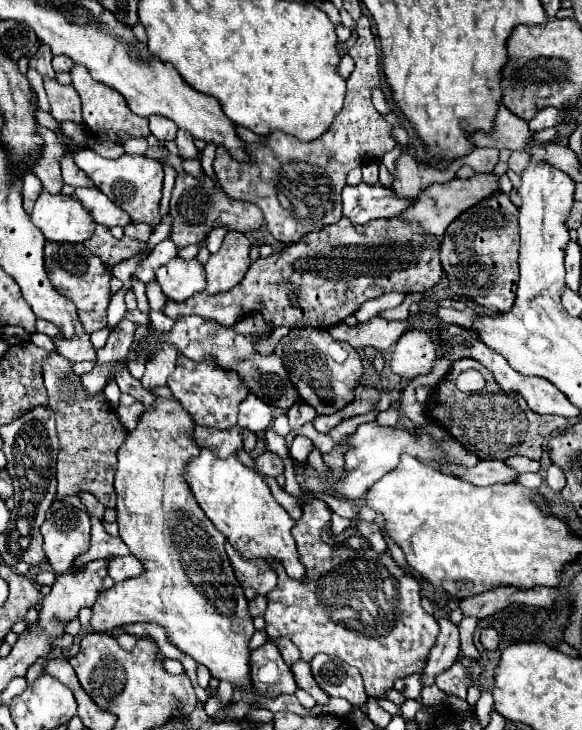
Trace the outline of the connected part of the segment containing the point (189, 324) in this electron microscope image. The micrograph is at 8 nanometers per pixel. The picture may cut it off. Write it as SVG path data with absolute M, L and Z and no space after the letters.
M248 314L248 318L242 318L232 328L218 326L216 322L204 320L200 316L184 316L184 318L176 320L176 324L172 326L172 330L168 334L160 334L160 332L152 330L152 334L148 338L148 352L154 350L156 342L172 342L178 346L180 354L184 354L192 360L204 360L208 356L214 356L220 366L224 366L226 370L238 372L242 382L250 388L252 394L256 394L258 398L268 402L268 406L272 406L274 410L286 412L290 406L294 406L300 400L300 396L298 396L296 388L292 386L288 372L282 366L282 360L276 354L260 356L254 350L256 338L266 338L272 332L272 328L268 328L268 326L270 324L264 322L260 318L260 314Z

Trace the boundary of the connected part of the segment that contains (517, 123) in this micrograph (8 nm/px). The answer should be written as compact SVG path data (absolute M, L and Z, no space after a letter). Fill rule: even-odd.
M504 106L498 110L498 118L494 122L492 134L472 134L472 142L476 146L488 146L488 148L508 148L508 150L524 150L530 146L534 132L528 128L528 122L522 118L516 118L516 114L508 112ZM498 124L498 126L496 126Z

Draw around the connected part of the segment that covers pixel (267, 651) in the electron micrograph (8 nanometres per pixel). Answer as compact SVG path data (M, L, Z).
M266 642L252 650L250 678L252 688L262 698L276 698L280 694L294 694L298 690L290 666L282 660L274 642Z

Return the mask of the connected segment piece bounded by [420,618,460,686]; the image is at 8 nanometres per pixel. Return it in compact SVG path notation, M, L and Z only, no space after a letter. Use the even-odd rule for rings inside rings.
M440 618L440 636L436 646L430 652L430 658L426 662L426 668L422 672L422 686L434 684L436 676L448 670L460 652L460 636L458 636L458 626L454 626L448 618Z

